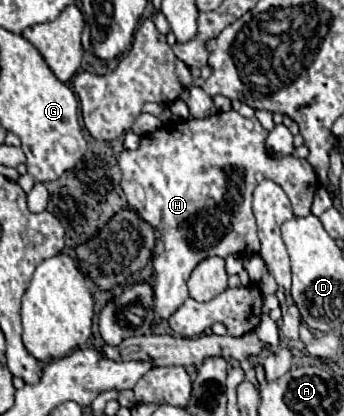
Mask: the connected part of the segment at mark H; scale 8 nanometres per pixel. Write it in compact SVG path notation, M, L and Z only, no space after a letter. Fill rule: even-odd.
M219 111L205 119L189 119L183 123L163 123L149 135L141 137L141 143L133 151L123 151L119 157L121 187L127 195L127 203L155 229L155 321L169 319L169 315L181 307L189 297L187 279L195 265L207 257L229 257L229 255L255 255L259 251L257 223L249 217L249 199L253 189L263 181L275 181L289 197L297 217L307 217L311 213L313 195L319 187L313 167L305 159L271 157L265 149L267 131L261 127L257 117L245 119L237 111Z

